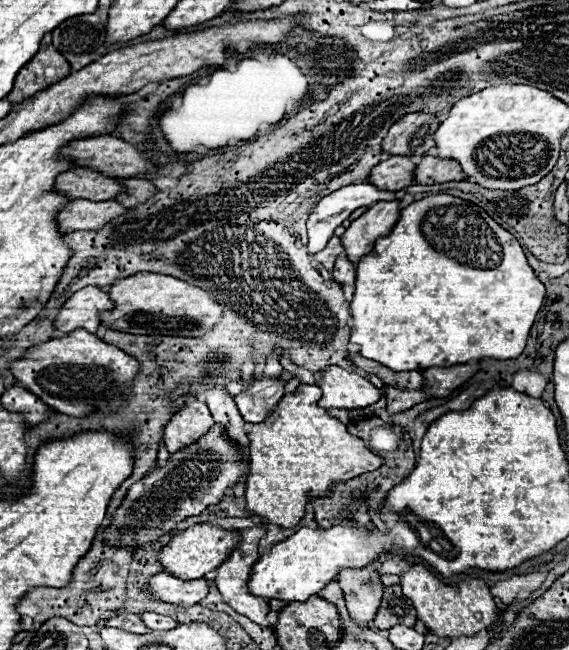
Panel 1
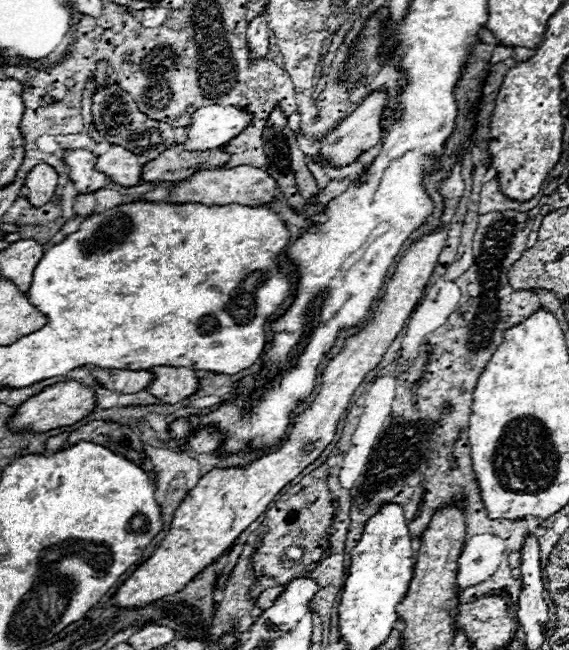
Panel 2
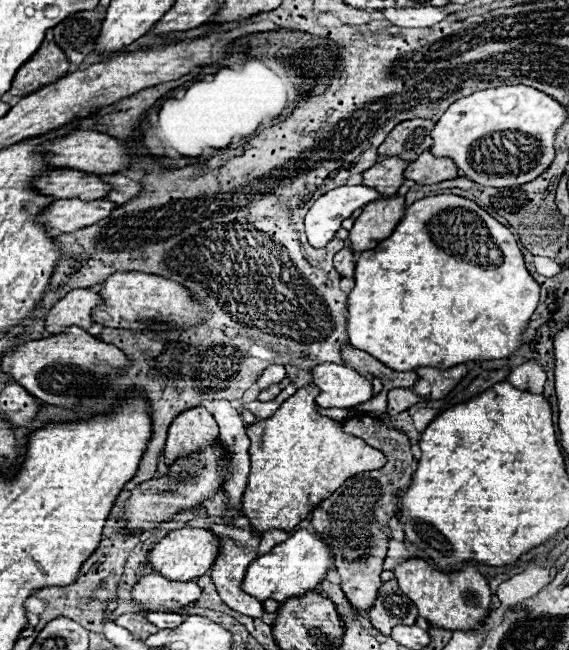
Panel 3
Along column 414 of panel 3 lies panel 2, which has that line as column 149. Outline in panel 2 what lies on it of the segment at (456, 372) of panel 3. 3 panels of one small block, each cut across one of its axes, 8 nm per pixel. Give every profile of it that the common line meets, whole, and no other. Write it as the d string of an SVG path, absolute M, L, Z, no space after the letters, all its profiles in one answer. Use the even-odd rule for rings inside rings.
M152 368L156 378L148 384L148 392L166 404L176 404L182 398L194 394L198 386L198 378L194 370L188 368Z

